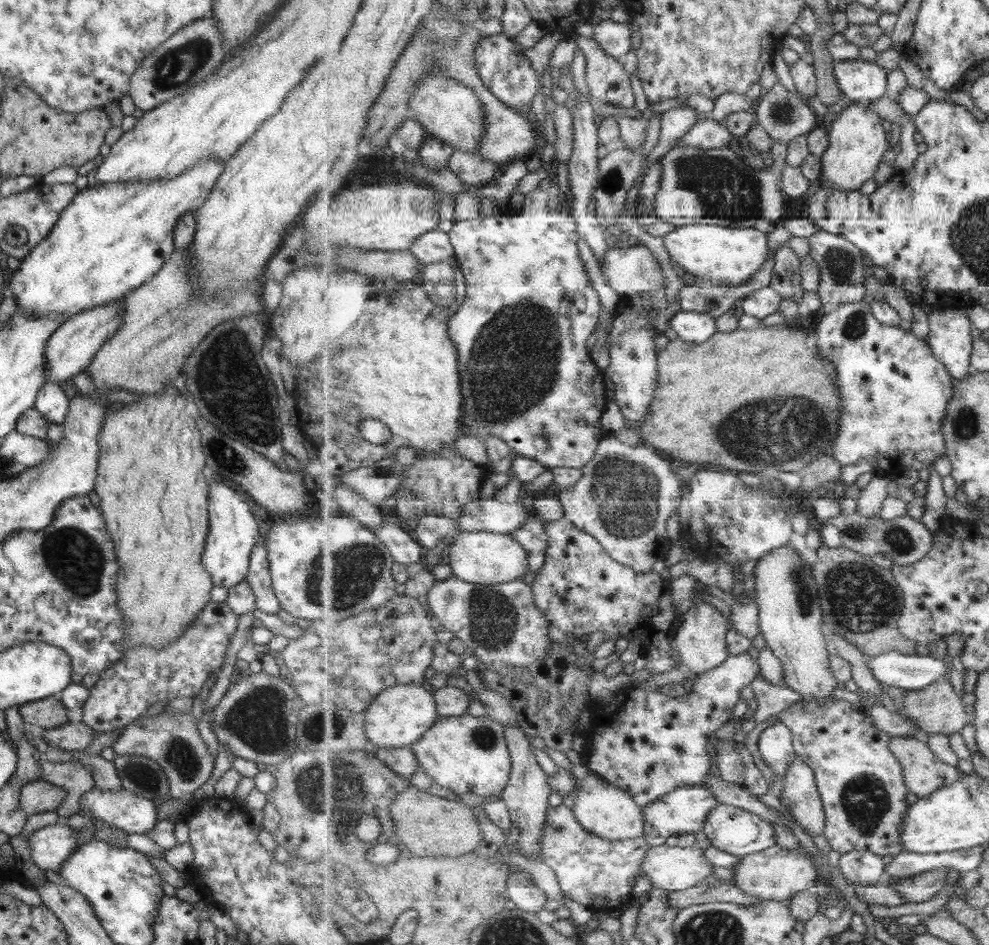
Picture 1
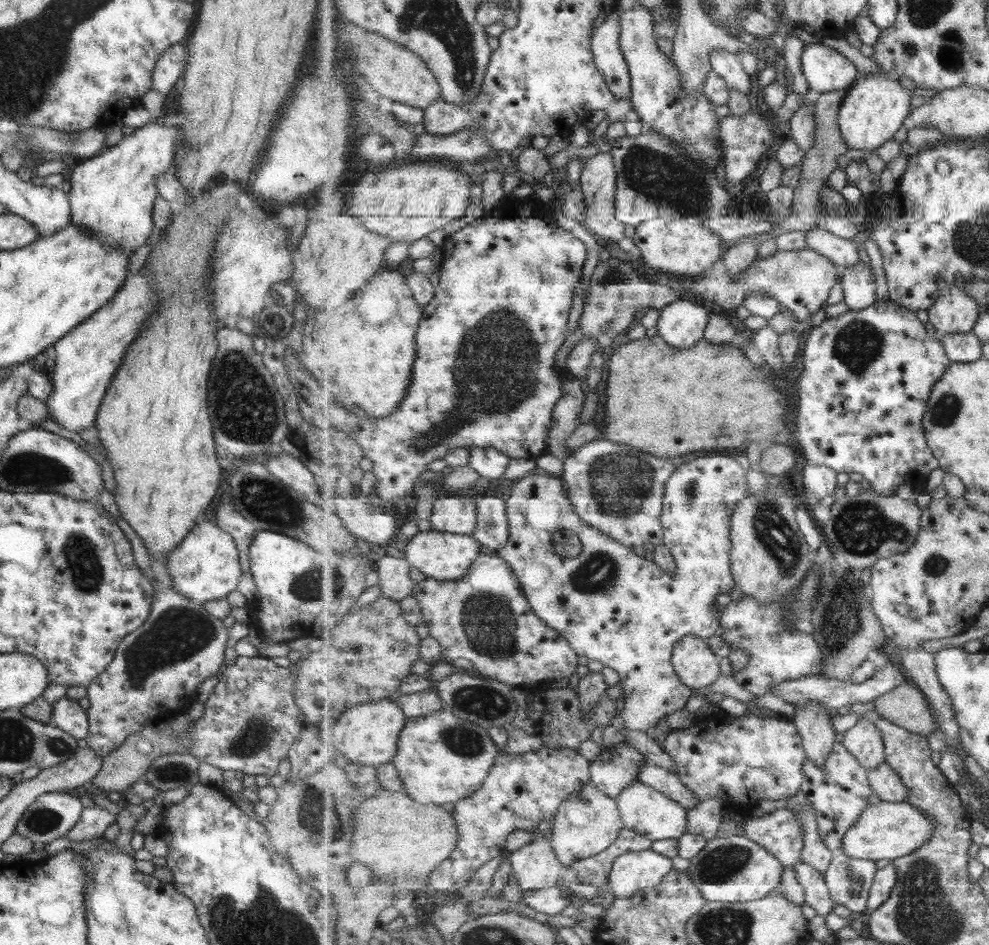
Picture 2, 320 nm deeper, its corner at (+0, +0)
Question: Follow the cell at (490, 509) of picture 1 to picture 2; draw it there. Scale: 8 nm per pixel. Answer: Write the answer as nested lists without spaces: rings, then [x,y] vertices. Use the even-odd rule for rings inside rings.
[[[443,496],[434,502],[429,520],[431,528],[441,532],[472,535],[477,526],[477,507],[474,497]]]

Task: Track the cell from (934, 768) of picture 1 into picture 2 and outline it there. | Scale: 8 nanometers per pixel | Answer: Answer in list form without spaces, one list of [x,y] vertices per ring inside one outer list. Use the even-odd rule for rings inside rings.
[[[888,762],[871,769],[868,779],[872,785],[873,795],[877,795],[881,801],[903,802],[909,794],[904,780]]]

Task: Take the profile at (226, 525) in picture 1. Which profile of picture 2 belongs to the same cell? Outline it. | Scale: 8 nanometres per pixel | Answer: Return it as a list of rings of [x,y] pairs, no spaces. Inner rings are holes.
[[[203,514],[196,518],[193,528],[189,529],[183,540],[164,558],[164,567],[173,589],[197,604],[225,598],[231,590],[236,589],[243,573],[232,538],[219,530]]]

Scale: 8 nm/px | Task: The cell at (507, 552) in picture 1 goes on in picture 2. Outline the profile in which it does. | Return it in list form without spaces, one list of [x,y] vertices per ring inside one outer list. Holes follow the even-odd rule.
[[[431,528],[429,531],[418,531],[407,543],[404,554],[410,565],[427,578],[455,580],[465,576],[469,567],[482,555],[481,545],[472,535],[441,532]]]

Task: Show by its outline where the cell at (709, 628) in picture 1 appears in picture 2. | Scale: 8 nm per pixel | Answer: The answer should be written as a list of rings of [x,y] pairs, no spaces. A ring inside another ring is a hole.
[[[689,634],[678,640],[672,654],[672,666],[689,688],[711,686],[721,676],[719,656],[712,651],[707,638]]]

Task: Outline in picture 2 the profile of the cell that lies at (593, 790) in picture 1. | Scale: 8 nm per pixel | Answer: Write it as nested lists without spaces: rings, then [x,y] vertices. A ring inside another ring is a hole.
[[[595,783],[584,784],[581,792],[575,792],[560,806],[549,833],[557,859],[569,868],[573,863],[596,855],[612,847],[613,842],[625,830],[620,807],[616,799],[601,792]]]

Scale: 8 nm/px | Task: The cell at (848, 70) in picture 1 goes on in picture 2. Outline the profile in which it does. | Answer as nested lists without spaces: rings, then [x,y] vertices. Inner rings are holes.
[[[822,43],[805,45],[802,69],[815,95],[838,91],[845,93],[856,82],[859,72],[841,52]]]

